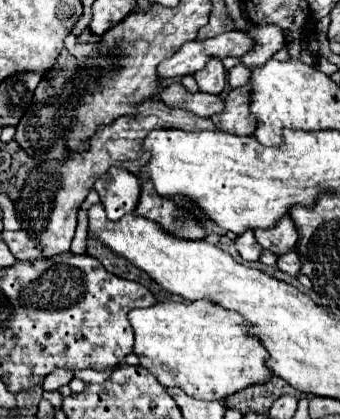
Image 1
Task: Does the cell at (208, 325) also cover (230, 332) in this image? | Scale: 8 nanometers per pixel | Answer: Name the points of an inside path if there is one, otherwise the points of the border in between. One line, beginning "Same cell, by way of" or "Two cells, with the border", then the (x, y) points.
Same cell, by way of (219, 332)

